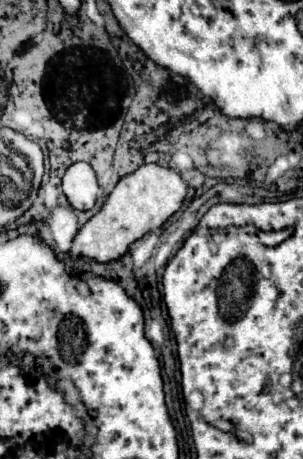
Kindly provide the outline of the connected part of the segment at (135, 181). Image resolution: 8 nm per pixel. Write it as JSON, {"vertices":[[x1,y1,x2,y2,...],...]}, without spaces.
{"vertices":[[142,164,136,172,126,174,108,194,100,212,96,212,76,234,72,242,72,258,84,254,98,262,110,262,126,254,128,246,146,232,160,228,186,198,186,184,178,172,158,164]]}

